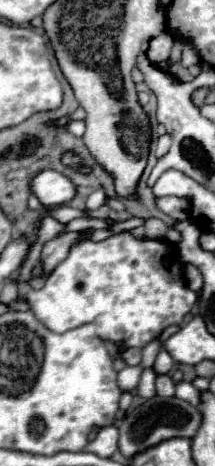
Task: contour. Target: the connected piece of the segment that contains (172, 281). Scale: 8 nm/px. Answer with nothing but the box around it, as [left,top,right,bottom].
[18,232,196,348]

